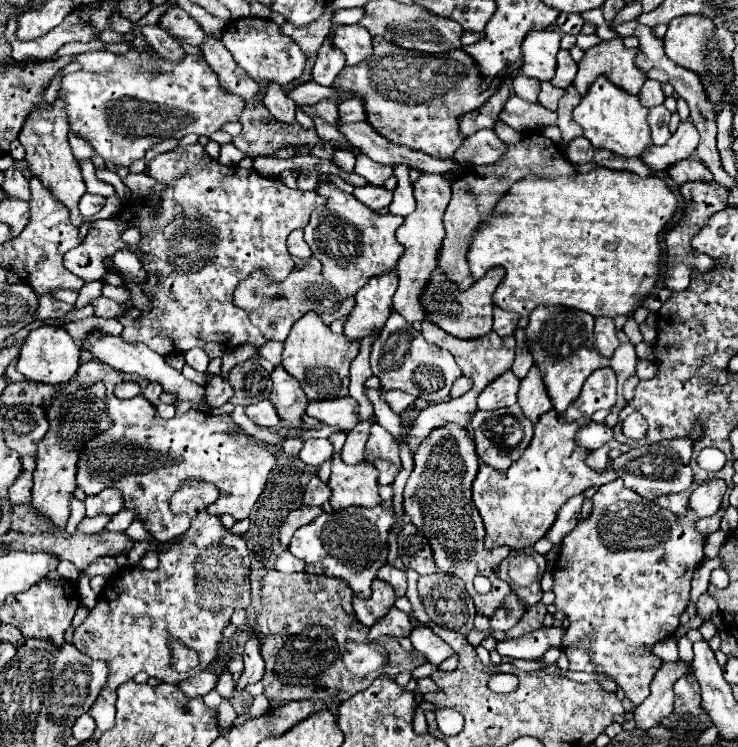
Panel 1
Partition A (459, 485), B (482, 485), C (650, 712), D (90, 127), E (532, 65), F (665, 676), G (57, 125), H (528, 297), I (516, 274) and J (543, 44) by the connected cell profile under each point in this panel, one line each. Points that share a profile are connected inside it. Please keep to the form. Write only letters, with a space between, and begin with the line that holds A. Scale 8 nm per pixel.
A
B
C F
D
E J
G
H I

